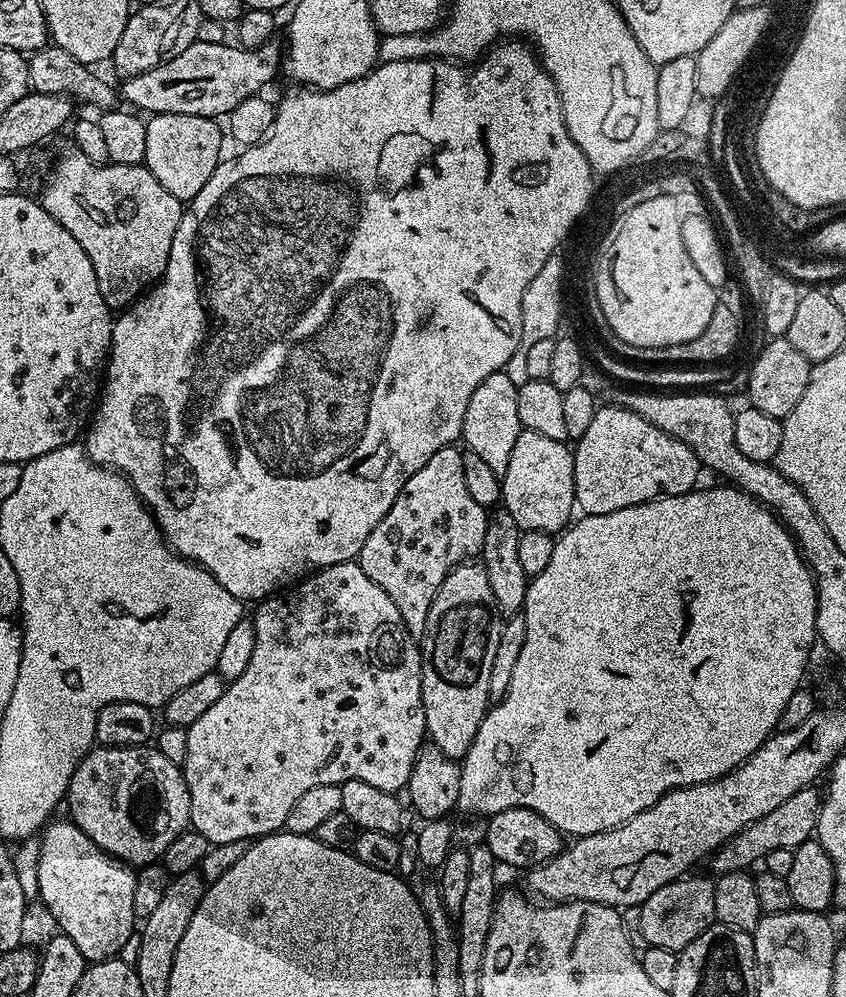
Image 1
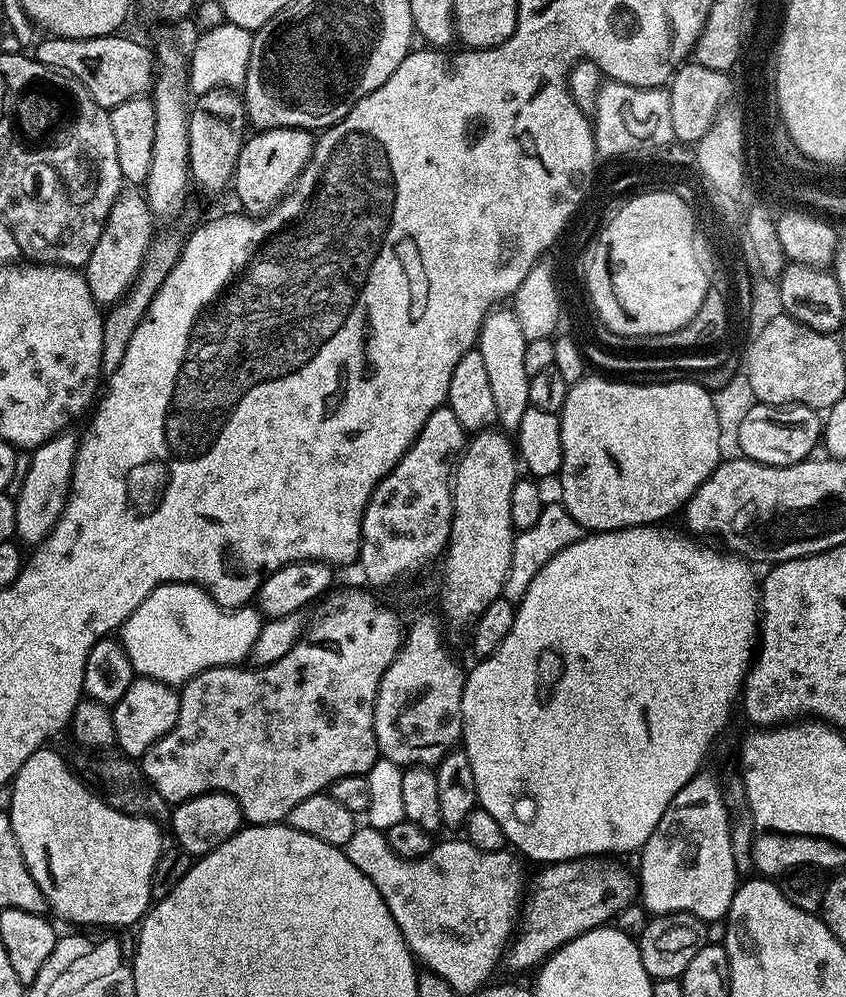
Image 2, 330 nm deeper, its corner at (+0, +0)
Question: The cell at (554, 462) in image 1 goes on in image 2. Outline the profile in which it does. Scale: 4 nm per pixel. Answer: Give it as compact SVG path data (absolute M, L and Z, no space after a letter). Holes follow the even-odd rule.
M496 306L488 313L480 326L478 351L486 362L486 374L490 378L490 391L494 394L495 423L504 430L515 430L522 422L522 414L530 407L530 382L526 374L526 346L528 340L522 334L518 318L508 306Z

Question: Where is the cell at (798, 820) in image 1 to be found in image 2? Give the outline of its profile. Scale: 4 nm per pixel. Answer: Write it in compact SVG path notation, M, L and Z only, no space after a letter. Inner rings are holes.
M585 858L583 860L562 860L558 864L550 864L544 867L541 867L541 872L533 878L532 881L527 881L526 891L522 896L522 907L518 912L518 923L513 931L511 941L506 949L506 964L508 960L508 968L512 972L524 972L527 968L532 968L531 970L539 969L540 965L548 959L549 956L555 954L559 948L566 946L566 942L570 942L574 938L578 938L582 934L586 934L590 930L595 928L603 928L609 923L613 918L617 917L621 911L629 904L633 903L638 896L638 880L635 875L632 876L628 872L623 872L622 869L612 866L610 864L604 864L608 862L603 862L594 858Z

